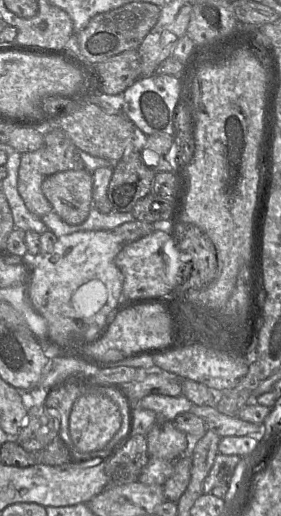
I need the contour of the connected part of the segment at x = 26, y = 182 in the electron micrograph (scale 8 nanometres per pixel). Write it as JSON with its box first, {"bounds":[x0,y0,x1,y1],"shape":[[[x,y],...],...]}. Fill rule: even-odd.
{"bounds":[17,128,85,218],"shape":[[[55,128],[44,135],[44,143],[40,149],[21,154],[18,171],[17,190],[27,209],[39,218],[50,213],[52,205],[42,192],[42,183],[50,175],[67,170],[84,170],[85,165],[81,159],[78,148],[61,128]]]}

